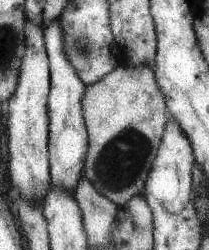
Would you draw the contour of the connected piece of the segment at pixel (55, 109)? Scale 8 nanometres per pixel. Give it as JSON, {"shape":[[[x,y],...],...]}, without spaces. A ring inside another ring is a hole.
{"shape":[[[56,18],[42,28],[45,52],[49,63],[49,90],[47,93],[48,143],[47,160],[51,185],[72,194],[82,177],[83,161],[87,148],[87,131],[81,110],[81,97],[85,85],[65,58],[59,20]]]}

